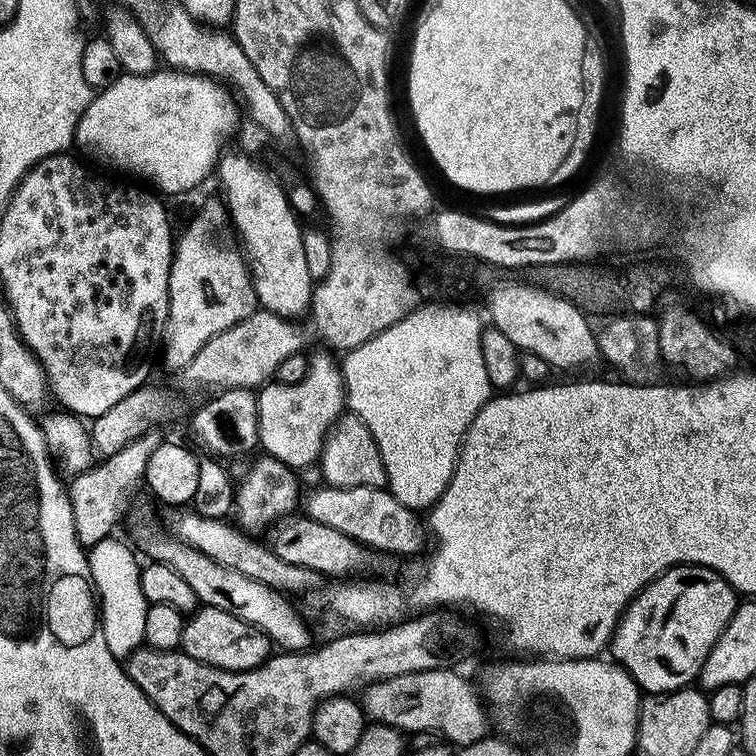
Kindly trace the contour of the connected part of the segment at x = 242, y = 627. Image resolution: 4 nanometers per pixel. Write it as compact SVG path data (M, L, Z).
M203 605L187 619L180 648L188 657L203 664L228 672L246 672L268 659L272 643L261 630L242 622L236 615Z

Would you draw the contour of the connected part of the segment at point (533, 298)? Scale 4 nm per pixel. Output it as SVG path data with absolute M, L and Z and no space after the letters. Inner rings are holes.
M506 283L488 296L491 323L521 353L529 352L556 368L580 368L596 356L596 338L588 326L589 319L569 301L530 286Z

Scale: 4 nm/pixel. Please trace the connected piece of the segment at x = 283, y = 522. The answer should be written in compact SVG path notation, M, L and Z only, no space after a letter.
M307 514L284 516L267 529L266 547L282 562L290 562L294 566L302 566L306 570L314 570L321 577L340 576L336 578L352 578L360 567L372 568L377 557L373 549L365 548L357 540L351 540L339 530L330 530L330 526L322 526L314 522Z

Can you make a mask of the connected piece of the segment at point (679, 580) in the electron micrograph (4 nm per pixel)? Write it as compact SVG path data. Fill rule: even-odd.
M678 564L675 568L667 568L624 609L616 631L612 633L611 659L625 668L648 694L676 692L679 688L695 685L708 651L714 642L718 642L737 607L738 593L714 570L703 568L701 564Z

